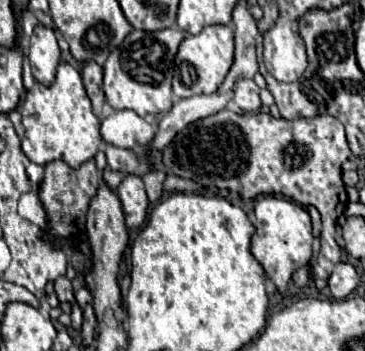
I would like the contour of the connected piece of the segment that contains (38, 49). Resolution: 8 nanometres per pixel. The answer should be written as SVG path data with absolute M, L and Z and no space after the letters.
M38 24L28 40L28 62L32 76L40 84L52 84L56 68L60 64L60 48L54 36L54 30Z

